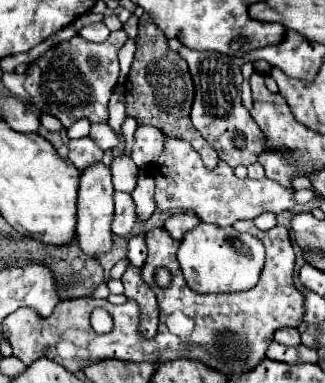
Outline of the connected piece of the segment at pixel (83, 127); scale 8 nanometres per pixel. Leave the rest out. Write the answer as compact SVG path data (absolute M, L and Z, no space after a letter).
M81 119L81 121L77 121L77 123L73 123L69 129L67 129L67 135L69 135L69 139L75 139L75 137L85 137L85 135L89 135L89 121L85 121L85 119Z

